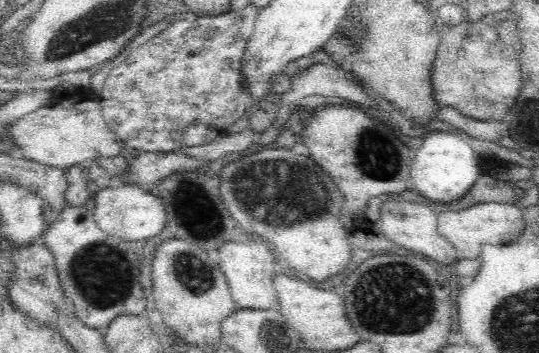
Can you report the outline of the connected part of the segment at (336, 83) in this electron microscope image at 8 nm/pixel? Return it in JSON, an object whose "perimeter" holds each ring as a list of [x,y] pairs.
{"perimeter":[[[313,64],[306,67],[306,70],[295,74],[290,79],[291,90],[281,94],[280,105],[277,111],[277,116],[274,122],[265,129],[265,131],[259,135],[257,141],[261,146],[266,146],[267,144],[273,142],[278,138],[278,135],[283,130],[283,126],[286,124],[291,113],[299,108],[299,105],[295,103],[297,99],[302,97],[309,97],[309,95],[326,95],[327,97],[339,97],[341,99],[349,100],[352,104],[360,106],[368,111],[374,111],[375,109],[381,109],[381,107],[376,104],[375,100],[369,98],[359,84],[355,84],[352,80],[351,75],[345,74],[343,70],[337,70],[328,64]]]}

